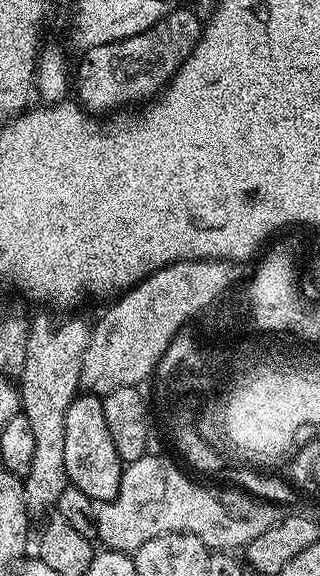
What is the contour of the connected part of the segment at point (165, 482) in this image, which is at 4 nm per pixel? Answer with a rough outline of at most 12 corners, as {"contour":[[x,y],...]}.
{"contour":[[169,458],[124,466],[117,497],[96,512],[97,537],[133,553],[188,532],[235,551],[281,522],[253,498],[252,516],[223,503]]}

